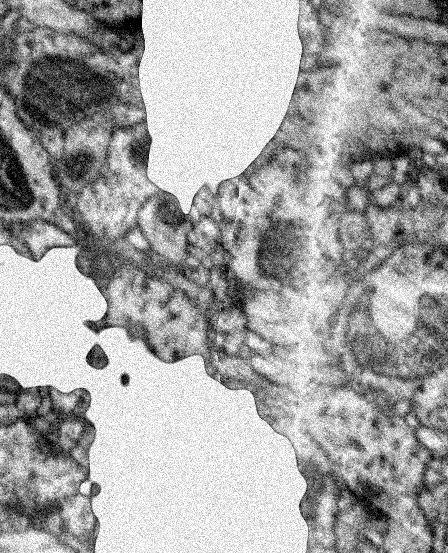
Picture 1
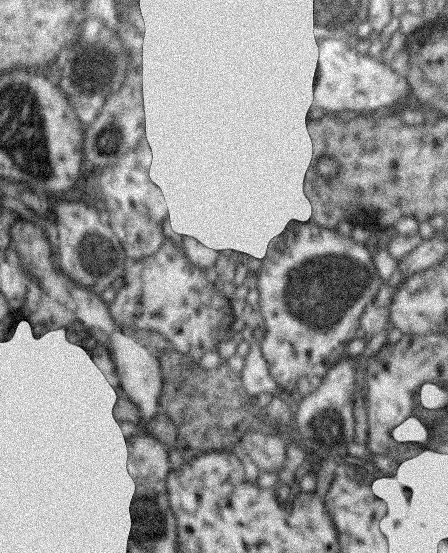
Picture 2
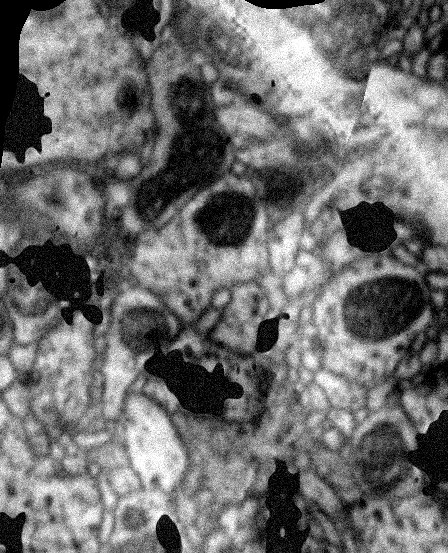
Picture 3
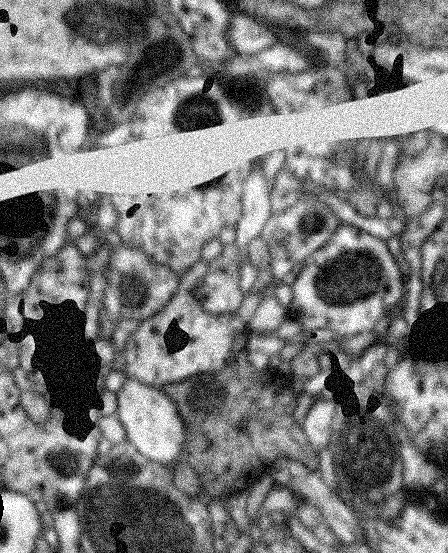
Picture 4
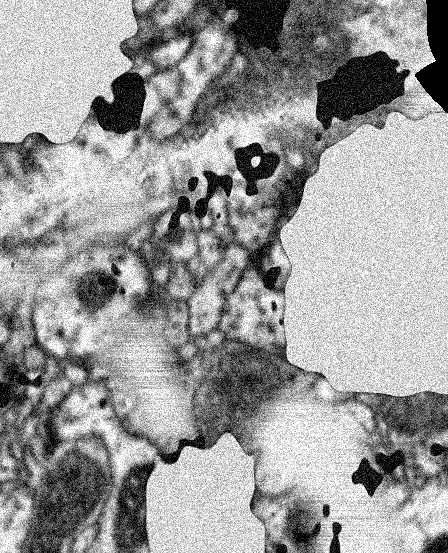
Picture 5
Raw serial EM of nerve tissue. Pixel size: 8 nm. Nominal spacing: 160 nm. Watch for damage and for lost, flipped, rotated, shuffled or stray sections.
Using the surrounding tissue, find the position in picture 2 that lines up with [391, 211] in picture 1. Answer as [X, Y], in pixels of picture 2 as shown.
[408, 292]

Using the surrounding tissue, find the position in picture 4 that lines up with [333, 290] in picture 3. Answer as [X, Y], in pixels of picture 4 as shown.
[299, 270]

